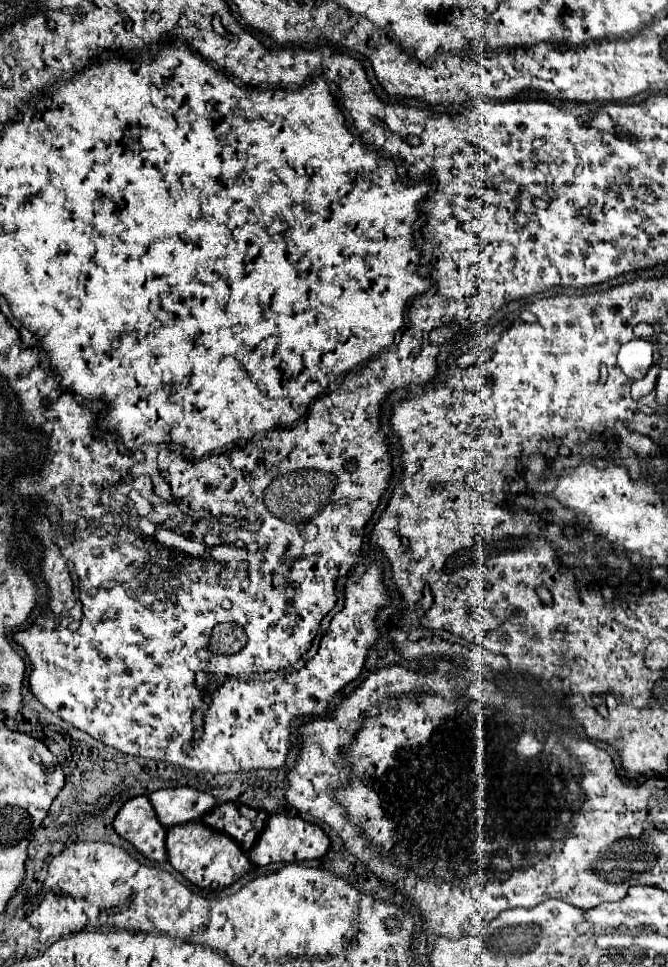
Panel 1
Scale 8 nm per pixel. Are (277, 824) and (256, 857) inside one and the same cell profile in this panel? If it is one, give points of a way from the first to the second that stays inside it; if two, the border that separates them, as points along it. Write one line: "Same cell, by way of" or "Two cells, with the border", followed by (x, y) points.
Same cell, by way of (271, 850), (259, 855)

